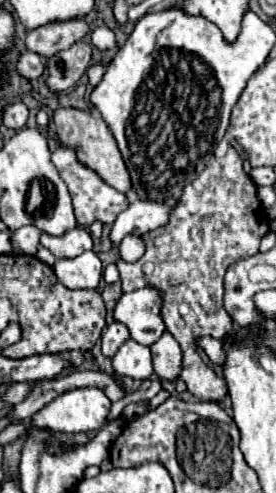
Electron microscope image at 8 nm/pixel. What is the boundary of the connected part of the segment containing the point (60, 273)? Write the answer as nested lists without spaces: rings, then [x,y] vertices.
[[[93,250],[75,258],[61,258],[53,264],[55,276],[67,288],[97,288],[103,274],[103,264]]]

